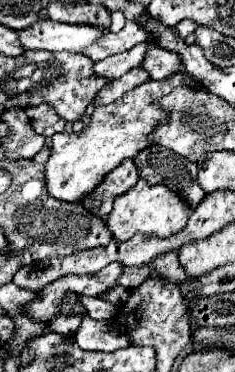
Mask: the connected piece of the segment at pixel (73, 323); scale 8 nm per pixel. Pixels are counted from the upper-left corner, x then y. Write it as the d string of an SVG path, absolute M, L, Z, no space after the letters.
M59 315L54 321L48 323L47 330L43 335L55 332L63 335L76 332L82 321L80 316L63 316Z

